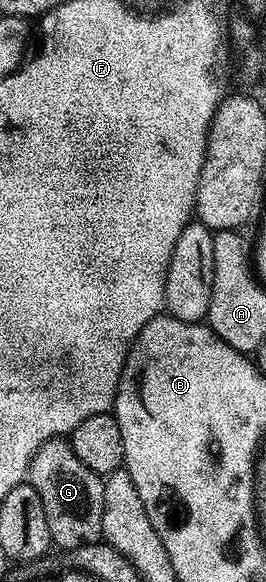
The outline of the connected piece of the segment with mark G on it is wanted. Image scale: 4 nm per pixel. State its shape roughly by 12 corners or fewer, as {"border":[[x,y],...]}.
{"border":[[67,439],[34,454],[27,483],[53,545],[102,540],[104,480]]}

